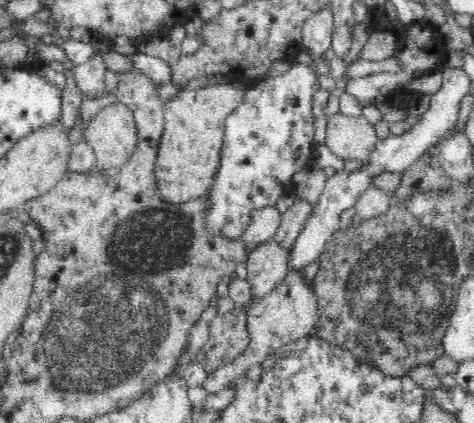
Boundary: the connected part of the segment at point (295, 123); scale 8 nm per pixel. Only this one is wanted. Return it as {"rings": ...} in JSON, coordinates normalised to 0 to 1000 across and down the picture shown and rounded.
{"rings":[[[618,144],[601,173],[563,182],[517,215],[513,243],[477,288],[466,395],[445,444],[437,539],[483,563],[513,556],[527,499],[582,482],[593,511],[627,470],[618,414],[650,385],[665,352],[658,225],[675,210],[671,173],[643,149]]]}

